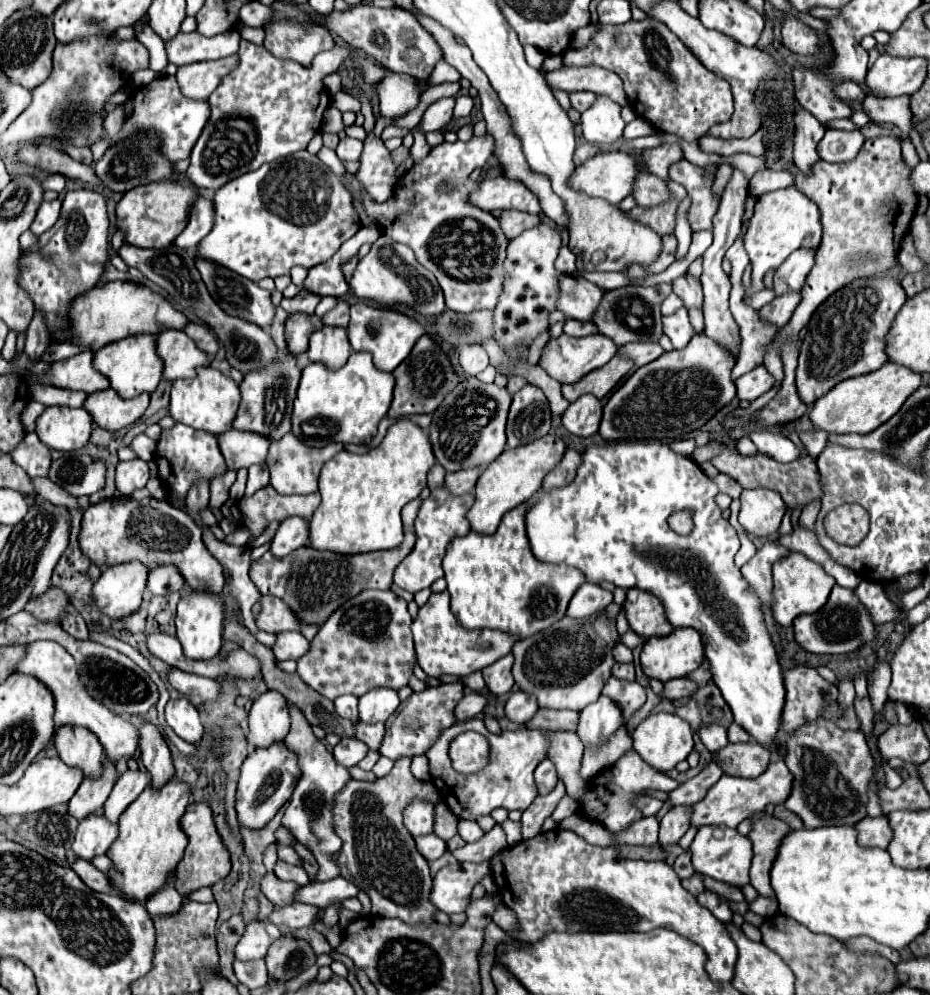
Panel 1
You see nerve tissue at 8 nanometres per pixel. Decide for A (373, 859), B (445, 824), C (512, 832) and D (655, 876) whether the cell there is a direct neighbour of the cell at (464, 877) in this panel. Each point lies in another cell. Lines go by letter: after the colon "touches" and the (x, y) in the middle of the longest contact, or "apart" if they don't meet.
A: touches (429, 896)
B: apart
C: apart
D: touches (490, 866)

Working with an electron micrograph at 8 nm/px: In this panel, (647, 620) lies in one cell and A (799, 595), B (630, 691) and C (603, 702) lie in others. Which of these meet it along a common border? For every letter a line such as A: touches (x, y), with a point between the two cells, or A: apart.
A: apart
B: apart
C: apart

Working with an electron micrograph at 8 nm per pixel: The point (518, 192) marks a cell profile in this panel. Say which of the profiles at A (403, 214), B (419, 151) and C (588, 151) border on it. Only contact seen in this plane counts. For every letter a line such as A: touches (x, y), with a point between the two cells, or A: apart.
A: touches (475, 203)
B: apart
C: apart

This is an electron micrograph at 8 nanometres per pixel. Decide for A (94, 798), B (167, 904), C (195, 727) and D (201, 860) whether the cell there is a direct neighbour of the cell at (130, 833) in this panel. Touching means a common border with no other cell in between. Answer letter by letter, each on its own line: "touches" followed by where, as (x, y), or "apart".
A: apart
B: touches (153, 894)
C: apart
D: touches (184, 834)

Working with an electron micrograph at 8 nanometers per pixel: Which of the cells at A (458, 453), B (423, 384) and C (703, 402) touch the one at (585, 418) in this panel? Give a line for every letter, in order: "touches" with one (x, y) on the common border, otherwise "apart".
A: apart
B: apart
C: touches (600, 419)

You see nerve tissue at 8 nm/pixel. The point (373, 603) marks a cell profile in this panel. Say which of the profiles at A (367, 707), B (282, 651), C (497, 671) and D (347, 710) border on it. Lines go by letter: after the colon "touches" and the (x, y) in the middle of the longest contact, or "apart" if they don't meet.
A: touches (378, 686)
B: touches (306, 653)
C: apart
D: touches (346, 694)

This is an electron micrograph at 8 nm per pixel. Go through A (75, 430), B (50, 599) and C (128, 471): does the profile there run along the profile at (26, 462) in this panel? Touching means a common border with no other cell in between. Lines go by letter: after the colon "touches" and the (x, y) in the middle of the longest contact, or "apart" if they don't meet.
A: touches (43, 442)
B: apart
C: apart

